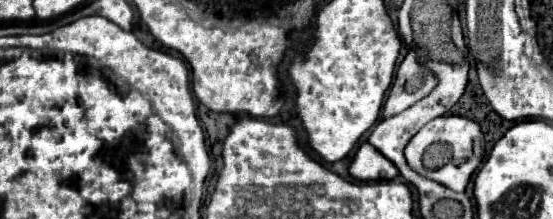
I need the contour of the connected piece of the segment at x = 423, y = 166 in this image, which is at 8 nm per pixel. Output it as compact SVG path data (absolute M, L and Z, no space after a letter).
M440 116L428 122L424 128L420 128L414 134L414 138L410 138L410 142L404 148L404 158L408 166L420 176L436 180L438 184L454 192L464 192L472 172L480 166L484 158L484 136L474 120L462 116Z

